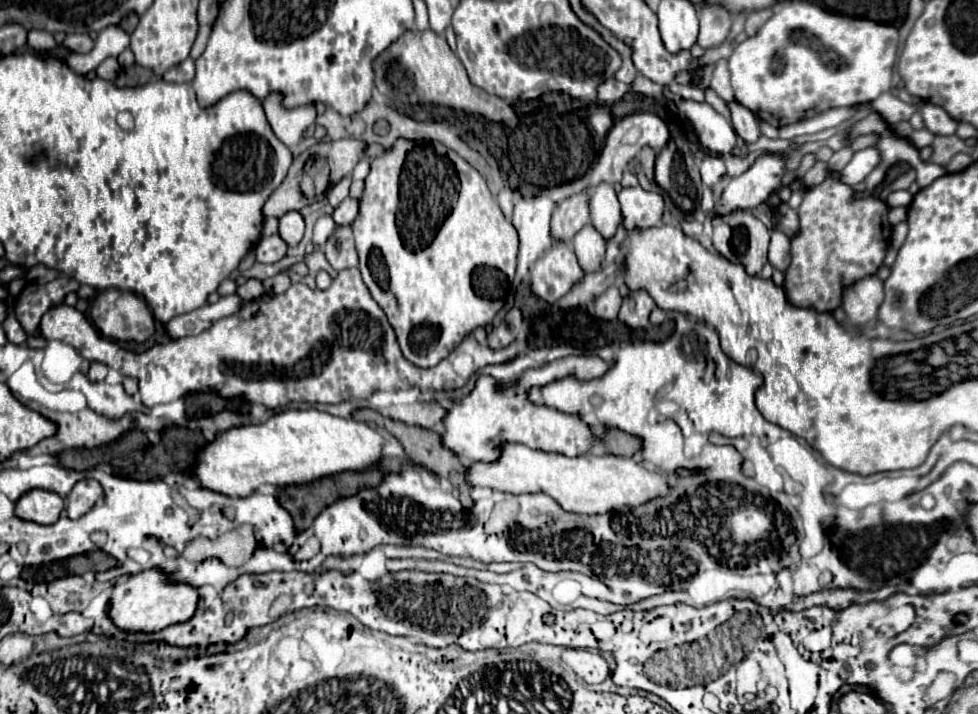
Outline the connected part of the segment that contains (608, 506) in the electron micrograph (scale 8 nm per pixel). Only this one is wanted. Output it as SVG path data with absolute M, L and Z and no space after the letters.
M506 443L502 457L496 463L476 463L468 467L468 483L498 489L504 493L546 493L554 497L560 507L574 513L608 513L624 507L636 507L650 499L670 493L668 475L644 469L634 459L616 455L580 455L566 457L560 453L546 453L518 443Z

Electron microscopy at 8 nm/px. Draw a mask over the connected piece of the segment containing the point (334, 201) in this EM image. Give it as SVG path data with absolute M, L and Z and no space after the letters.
M344 177L342 181L338 181L338 183L328 191L328 203L330 203L332 207L338 207L338 205L348 197L350 183L352 183L352 179L350 179L350 177Z

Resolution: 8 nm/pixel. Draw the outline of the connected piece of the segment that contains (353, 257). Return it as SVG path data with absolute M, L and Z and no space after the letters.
M338 227L334 231L334 235L328 239L328 243L324 245L324 253L328 263L336 269L350 269L350 267L358 267L358 253L354 247L354 237L352 237L352 229L346 227Z

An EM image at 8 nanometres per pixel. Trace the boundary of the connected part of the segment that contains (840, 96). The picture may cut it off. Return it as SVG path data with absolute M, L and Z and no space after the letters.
M786 1L782 3L780 11L774 13L768 23L758 31L758 35L748 37L744 43L740 43L732 57L728 59L728 69L730 69L730 79L732 79L732 89L736 95L736 101L742 103L744 107L748 107L752 113L756 113L760 119L768 121L774 127L782 127L782 125L790 125L802 119L810 119L826 109L832 107L850 107L856 103L866 103L866 101L874 101L878 95L886 93L892 89L892 69L894 69L894 61L896 61L896 51L898 51L898 31L892 25L880 25L874 23L870 19L856 19L856 17L846 17L846 15L836 15L836 13L828 13L824 9L820 9L818 5L806 3L806 1Z

